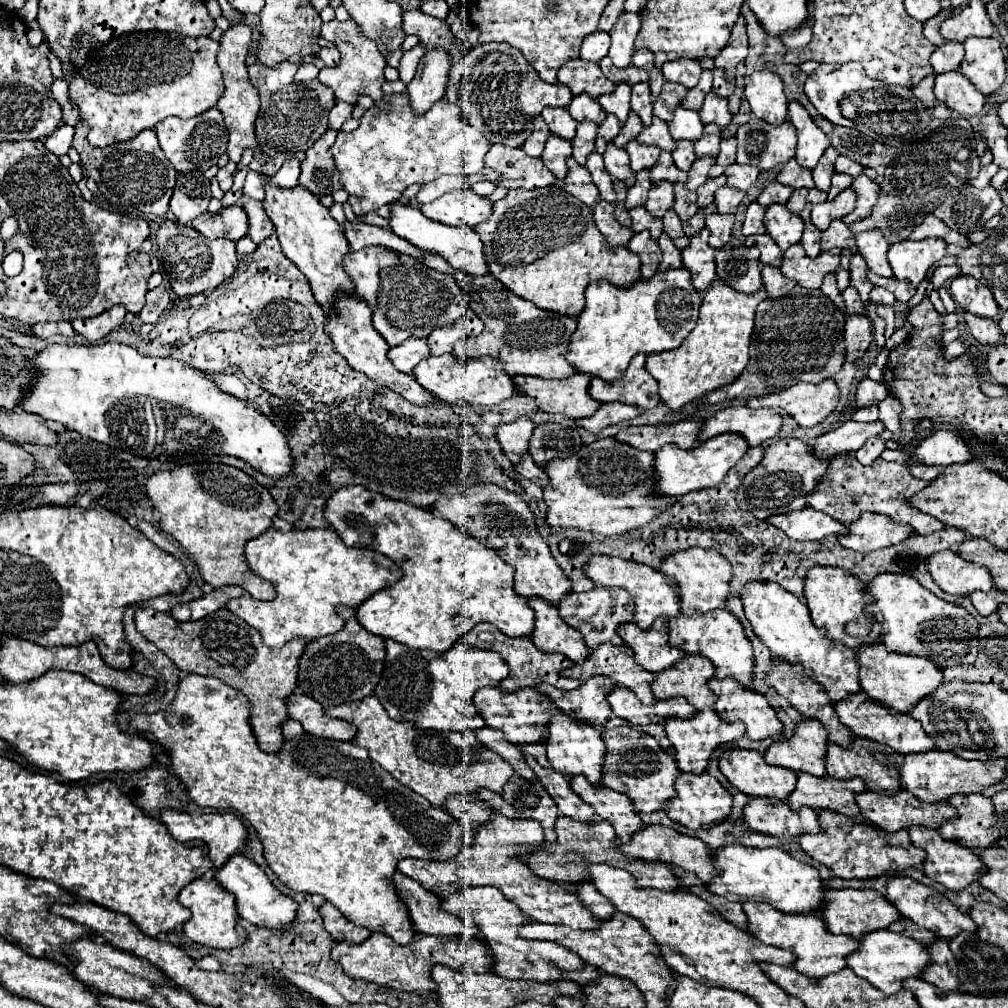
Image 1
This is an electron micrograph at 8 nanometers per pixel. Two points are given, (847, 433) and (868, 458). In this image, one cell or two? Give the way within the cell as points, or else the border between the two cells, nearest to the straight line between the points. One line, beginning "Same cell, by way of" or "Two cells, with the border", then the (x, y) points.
Two cells, with the border (853, 453), (856, 453), (856, 450), (859, 450), (866, 443), (866, 440), (868, 440), (868, 438), (879, 436)

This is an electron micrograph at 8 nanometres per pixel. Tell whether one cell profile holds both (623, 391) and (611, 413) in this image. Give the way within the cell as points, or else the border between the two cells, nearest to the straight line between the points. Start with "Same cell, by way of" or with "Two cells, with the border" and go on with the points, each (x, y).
Two cells, with the border (604, 404), (614, 403), (618, 401), (624, 404), (631, 404), (634, 406), (642, 407), (645, 411)

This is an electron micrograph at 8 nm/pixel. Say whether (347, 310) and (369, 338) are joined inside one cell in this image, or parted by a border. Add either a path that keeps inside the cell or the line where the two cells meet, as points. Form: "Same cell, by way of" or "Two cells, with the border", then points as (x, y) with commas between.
Same cell, by way of (355, 323)

